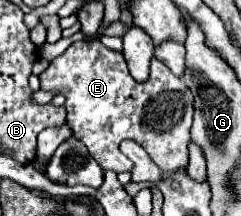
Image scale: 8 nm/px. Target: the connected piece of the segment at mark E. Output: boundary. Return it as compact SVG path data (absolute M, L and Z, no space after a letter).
M99 40L91 44L73 42L39 78L41 90L59 90L67 98L67 124L73 128L73 136L89 148L89 154L103 170L127 172L131 168L131 160L119 150L121 140L135 140L143 146L155 166L163 172L175 172L187 166L193 94L183 80L169 72L157 58L151 62L149 80L139 84L129 74L127 62L119 52L105 48Z

